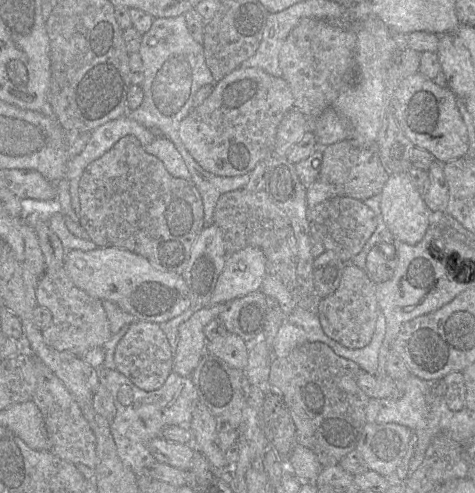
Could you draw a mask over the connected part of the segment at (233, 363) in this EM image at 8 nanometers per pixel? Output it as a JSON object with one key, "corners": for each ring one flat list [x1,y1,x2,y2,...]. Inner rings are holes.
{"corners":[[226,332,212,341,206,340,206,352,219,357,230,367,244,370,248,361,245,341,238,335]]}

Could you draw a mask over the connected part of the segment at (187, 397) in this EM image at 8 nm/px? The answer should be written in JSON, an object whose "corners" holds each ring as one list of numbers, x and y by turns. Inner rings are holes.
{"corners":[[101,366,97,368,97,374,100,385,108,390,115,405,116,412,110,421,110,429,118,456,136,474,143,473,156,461,148,448,150,440,161,436,167,426,188,426,191,422,193,404,197,399,192,380,171,371,162,386,145,391,117,369]]}

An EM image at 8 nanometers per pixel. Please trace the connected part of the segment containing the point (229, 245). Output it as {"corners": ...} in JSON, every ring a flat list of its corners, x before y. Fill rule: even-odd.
{"corners":[[242,188,221,195,214,209,213,224,221,231,227,256,247,246,257,247,263,251,266,257,266,272,261,292,276,299,285,315,296,308,296,256,287,243,290,222,267,192,265,190,250,192]]}

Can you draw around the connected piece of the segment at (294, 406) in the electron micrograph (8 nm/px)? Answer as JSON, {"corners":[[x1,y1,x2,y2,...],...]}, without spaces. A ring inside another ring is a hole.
{"corners":[[303,342,287,356,275,357,270,363,268,386,283,398,296,428,296,441,316,455,322,467,336,465,349,452,355,450,364,425,365,408,369,397,357,384,361,370,355,362,338,356,322,342]]}

